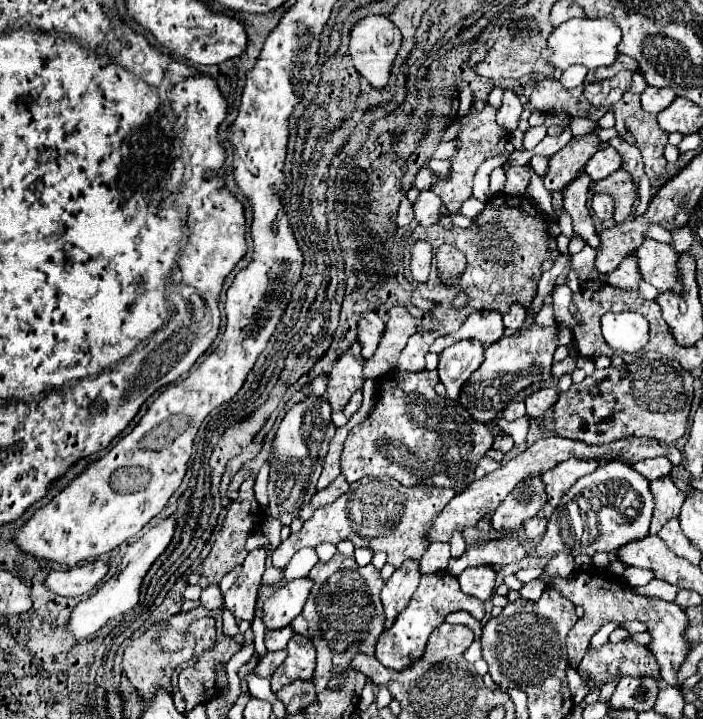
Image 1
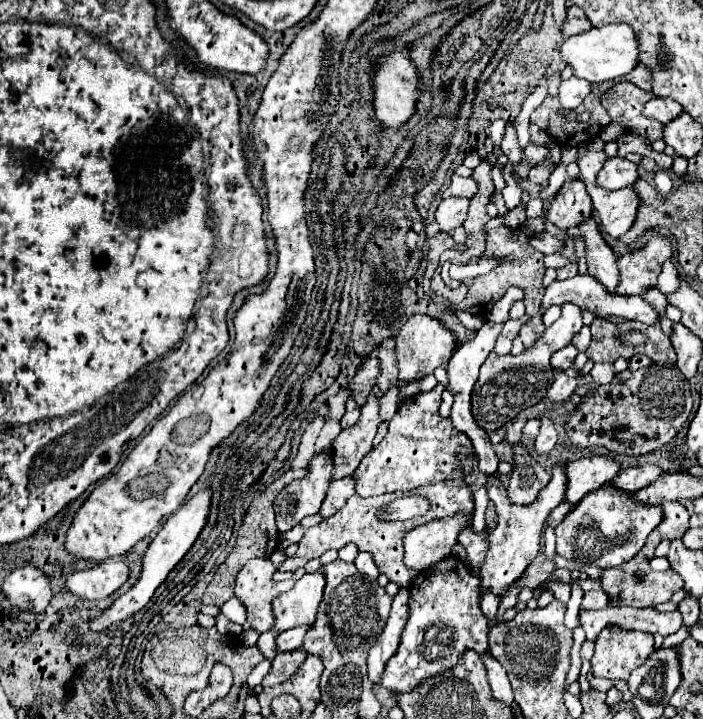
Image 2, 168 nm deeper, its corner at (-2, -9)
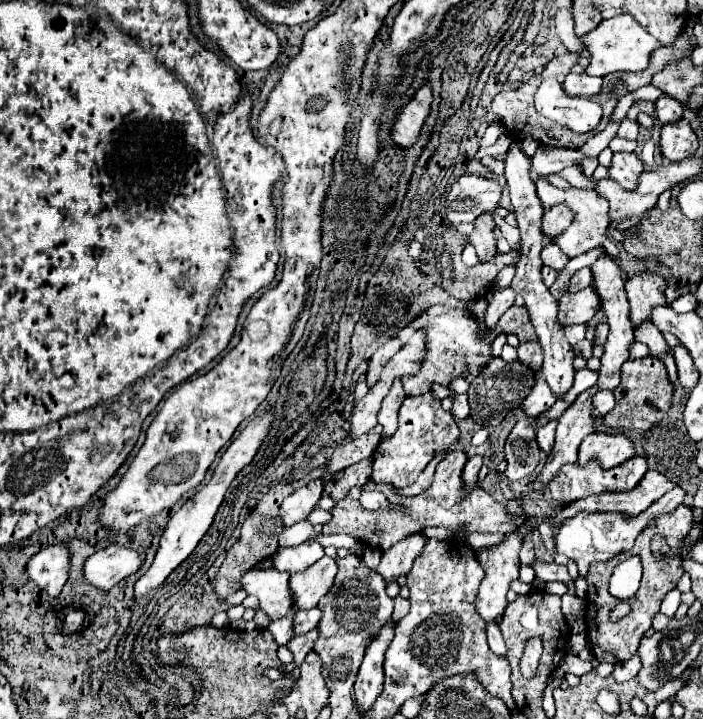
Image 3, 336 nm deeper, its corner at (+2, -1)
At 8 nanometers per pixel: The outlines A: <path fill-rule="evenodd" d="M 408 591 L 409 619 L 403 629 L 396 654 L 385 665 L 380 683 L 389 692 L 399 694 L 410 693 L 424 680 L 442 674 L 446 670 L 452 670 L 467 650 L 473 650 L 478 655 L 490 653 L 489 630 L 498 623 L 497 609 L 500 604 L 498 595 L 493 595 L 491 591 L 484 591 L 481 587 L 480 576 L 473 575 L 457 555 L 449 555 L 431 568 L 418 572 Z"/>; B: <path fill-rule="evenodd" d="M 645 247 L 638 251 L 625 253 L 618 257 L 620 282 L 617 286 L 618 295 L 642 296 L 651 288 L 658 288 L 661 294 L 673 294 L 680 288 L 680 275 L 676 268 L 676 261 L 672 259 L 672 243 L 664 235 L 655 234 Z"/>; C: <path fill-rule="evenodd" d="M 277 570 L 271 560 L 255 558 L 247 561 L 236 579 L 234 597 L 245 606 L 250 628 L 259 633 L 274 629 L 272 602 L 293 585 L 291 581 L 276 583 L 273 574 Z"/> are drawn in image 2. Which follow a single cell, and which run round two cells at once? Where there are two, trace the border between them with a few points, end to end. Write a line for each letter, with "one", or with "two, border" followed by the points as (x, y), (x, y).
A: two, border (483, 590), (479, 595), (479, 608), (489, 628)
B: two, border (670, 256), (662, 264), (656, 286)
C: one

